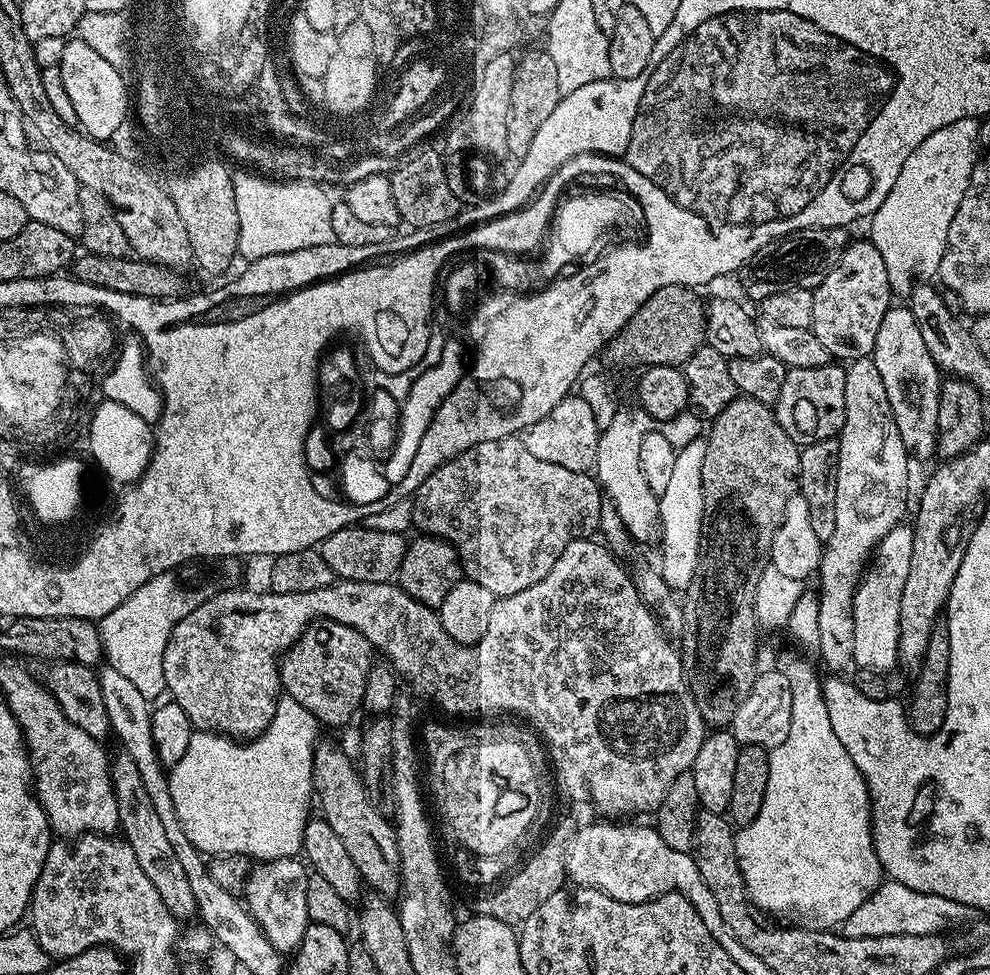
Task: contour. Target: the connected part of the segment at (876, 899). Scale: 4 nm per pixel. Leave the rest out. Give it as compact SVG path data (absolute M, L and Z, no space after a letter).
M885 879L846 918L842 925L843 935L850 938L878 938L882 935L938 935L947 933L947 928L956 928L959 924L967 925L974 916L974 909L962 906L962 902L950 902L950 898L942 898L938 894L922 894L918 890L910 890L910 886L902 886L902 882Z

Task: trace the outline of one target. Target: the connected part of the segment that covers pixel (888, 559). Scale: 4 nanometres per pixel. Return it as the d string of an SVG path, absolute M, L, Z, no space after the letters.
M898 526L894 530L890 530L890 534L886 534L886 538L882 538L882 542L877 546L875 552L872 553L871 561L864 573L860 578L860 584L856 587L856 593L854 594L854 665L856 668L865 668L866 670L874 670L875 672L882 672L885 674L891 673L891 668L894 669L898 664L898 610L902 610L902 589L906 586L906 574L910 574L910 554L914 550L914 538L912 537L912 529L908 526Z

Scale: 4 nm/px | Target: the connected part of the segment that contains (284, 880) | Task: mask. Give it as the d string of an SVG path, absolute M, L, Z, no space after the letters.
M293 858L257 863L242 893L248 911L260 923L260 929L264 931L268 941L282 954L296 951L310 923L306 910L306 886L310 872L303 863L300 865L300 862L299 859Z

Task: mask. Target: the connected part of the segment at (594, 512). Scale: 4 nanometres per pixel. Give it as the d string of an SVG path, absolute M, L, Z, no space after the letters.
M515 435L503 436L490 442L478 442L474 446L470 446L470 450L450 458L445 464L438 466L438 470L434 470L425 478L422 486L418 486L418 490L411 497L411 502L412 528L417 533L425 536L437 536L439 540L444 540L450 546L454 546L460 559L463 575L469 580L478 582L478 586L482 586L485 590L490 590L493 598L499 598L518 594L521 590L526 590L526 586L534 586L538 582L542 582L542 578L546 578L546 574L550 574L554 562L558 562L558 556L562 554L562 550L566 550L566 546L570 546L570 542L591 537L600 527L599 514L602 510L603 499L595 475L588 472L566 470L563 466L554 466L554 462L542 462L542 458L534 458L534 454L530 454L530 450L526 450L526 446L520 441L519 435Z

